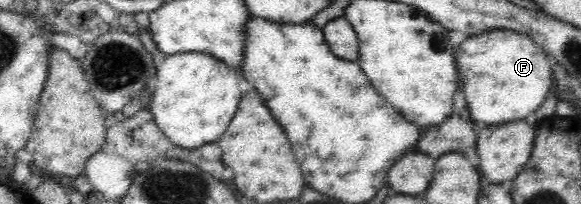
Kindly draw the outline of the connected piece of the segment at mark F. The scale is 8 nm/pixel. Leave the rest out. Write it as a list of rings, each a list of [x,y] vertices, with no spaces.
[[[512,30],[486,31],[466,37],[455,48],[455,66],[474,122],[496,126],[531,120],[552,90],[555,63],[530,37]]]

